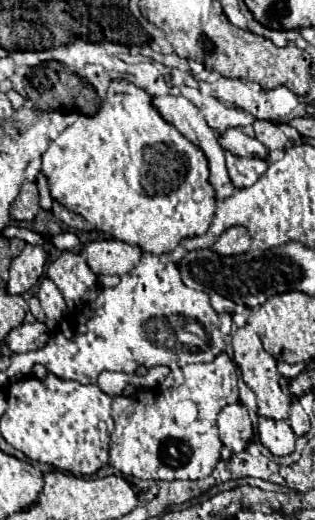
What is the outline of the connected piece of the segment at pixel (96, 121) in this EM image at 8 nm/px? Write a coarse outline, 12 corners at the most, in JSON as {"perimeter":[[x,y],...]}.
{"perimeter":[[113,81],[43,153],[51,197],[143,253],[215,213],[203,153]]}

